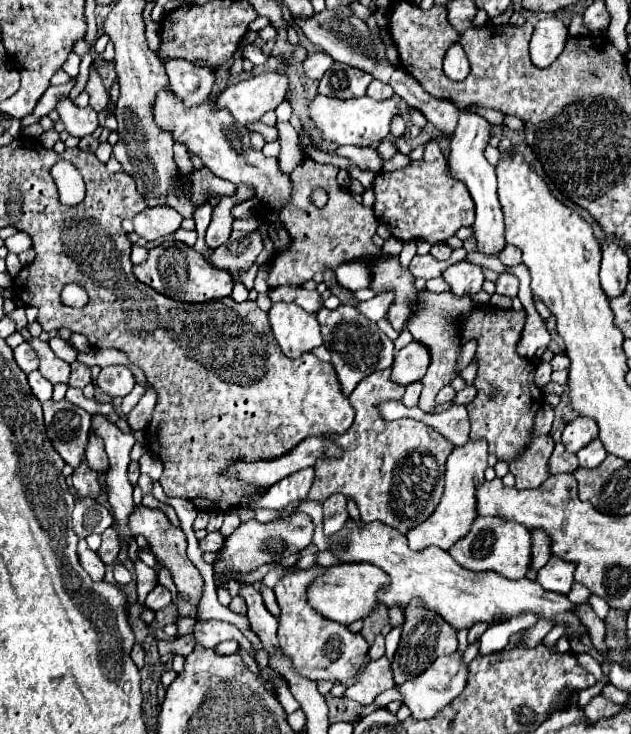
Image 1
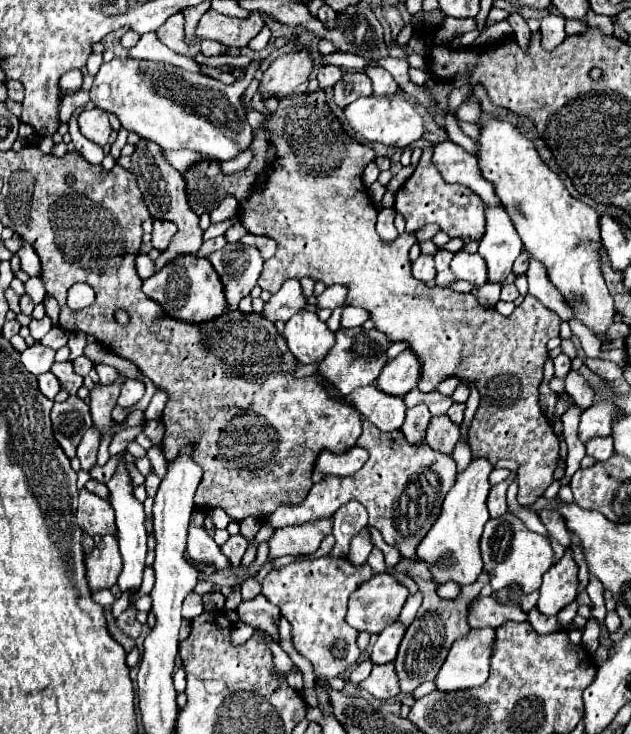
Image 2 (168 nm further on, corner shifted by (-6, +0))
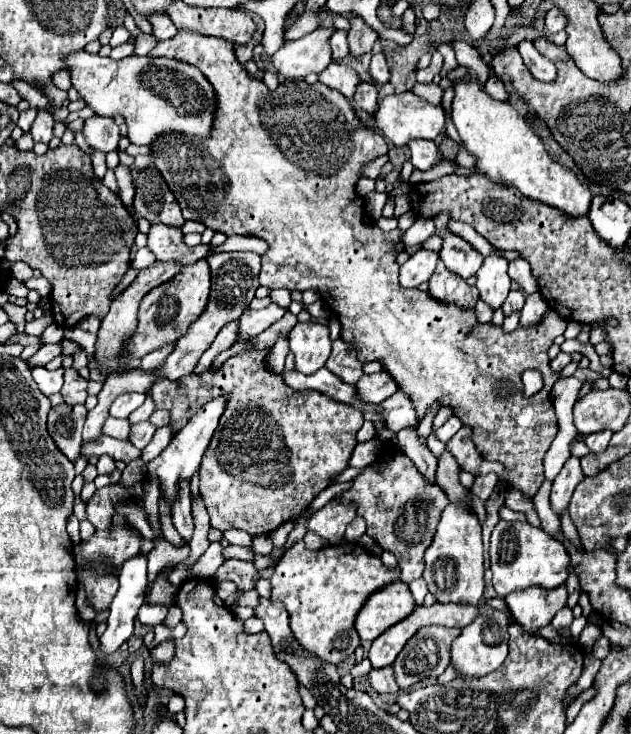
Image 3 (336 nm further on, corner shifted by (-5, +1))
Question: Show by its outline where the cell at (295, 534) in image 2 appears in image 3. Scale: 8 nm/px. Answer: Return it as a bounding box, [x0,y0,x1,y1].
[308,500,356,544]

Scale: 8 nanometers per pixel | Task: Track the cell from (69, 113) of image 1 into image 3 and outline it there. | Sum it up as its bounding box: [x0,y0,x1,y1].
[84,116,120,152]

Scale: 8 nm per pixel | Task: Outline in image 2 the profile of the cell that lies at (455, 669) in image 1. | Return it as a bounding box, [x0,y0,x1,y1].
[435,629,495,691]

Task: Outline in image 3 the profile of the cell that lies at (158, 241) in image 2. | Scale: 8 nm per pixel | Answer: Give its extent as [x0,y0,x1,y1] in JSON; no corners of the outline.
[148,224,210,266]

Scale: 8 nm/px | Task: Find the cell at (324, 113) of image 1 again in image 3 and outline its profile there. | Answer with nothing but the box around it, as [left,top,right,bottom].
[374,92,444,146]

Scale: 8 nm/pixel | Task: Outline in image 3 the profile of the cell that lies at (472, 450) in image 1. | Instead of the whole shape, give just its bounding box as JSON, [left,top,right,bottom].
[424,502,484,604]

